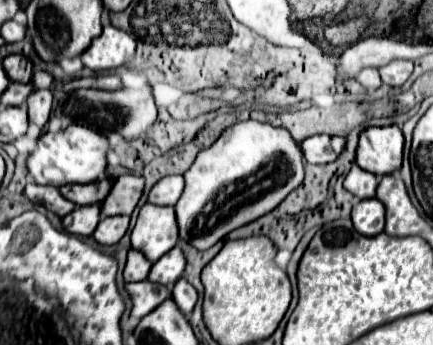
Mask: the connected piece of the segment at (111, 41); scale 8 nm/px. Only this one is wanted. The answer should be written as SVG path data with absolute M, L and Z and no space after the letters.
M108 24L104 26L104 32L92 40L88 50L80 58L92 72L104 72L122 66L126 58L134 54L134 50L136 40L128 32Z

